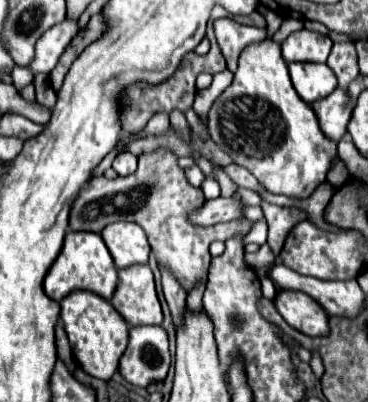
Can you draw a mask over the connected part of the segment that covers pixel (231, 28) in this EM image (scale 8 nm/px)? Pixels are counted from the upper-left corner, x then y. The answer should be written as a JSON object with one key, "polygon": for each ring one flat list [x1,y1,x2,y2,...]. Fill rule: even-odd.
{"polygon":[[220,18,220,20,214,20,214,34,216,34,216,40,220,44,228,69,236,69,242,48,252,42,264,40,266,28,242,26,230,18]]}

